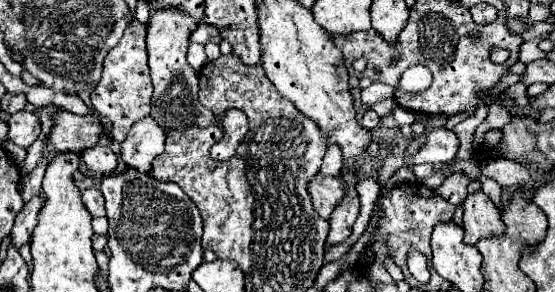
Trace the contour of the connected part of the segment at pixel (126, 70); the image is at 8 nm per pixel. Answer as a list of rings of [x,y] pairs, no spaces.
[[[132,20],[124,30],[120,42],[108,52],[104,58],[104,74],[98,86],[92,90],[92,106],[100,114],[108,116],[114,124],[112,138],[122,142],[132,128],[134,122],[146,118],[150,114],[150,98],[152,98],[152,82],[148,76],[146,64],[146,26],[138,20]]]

